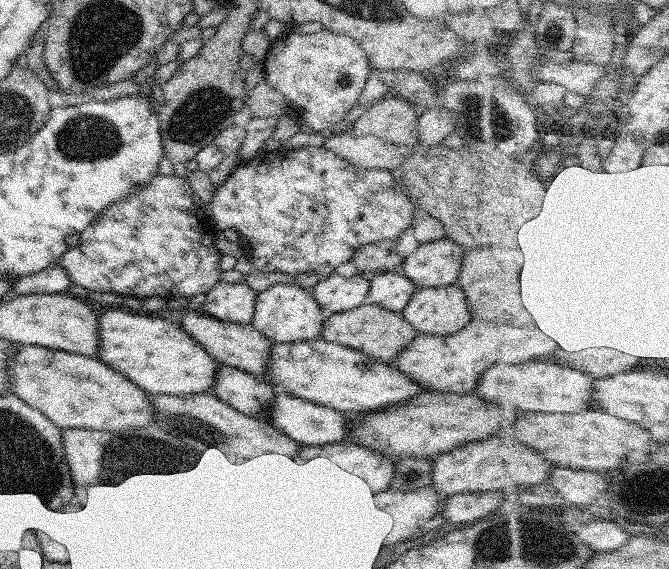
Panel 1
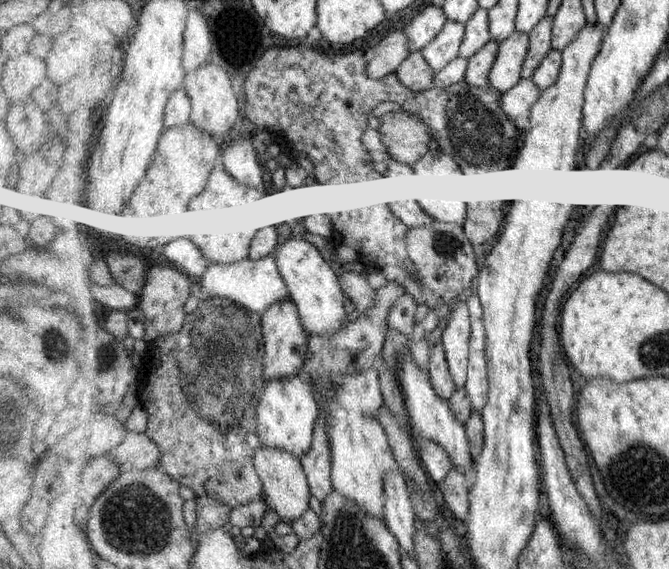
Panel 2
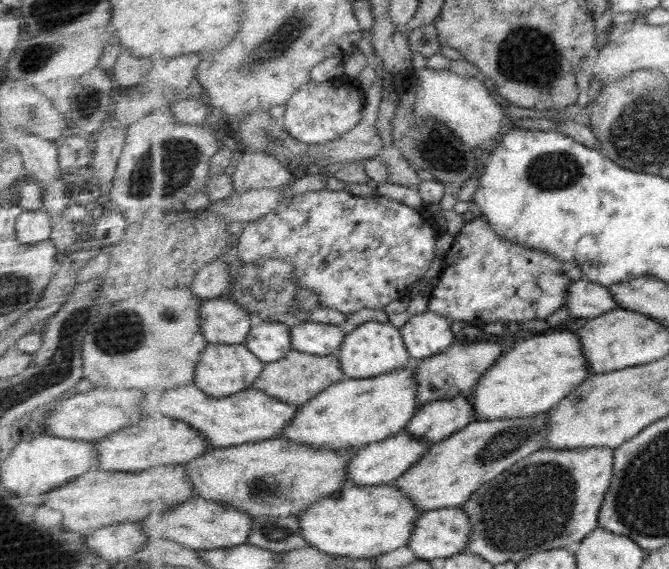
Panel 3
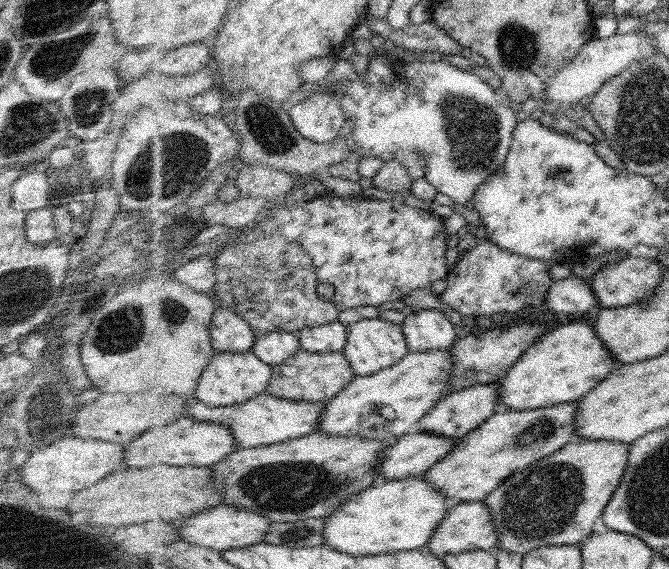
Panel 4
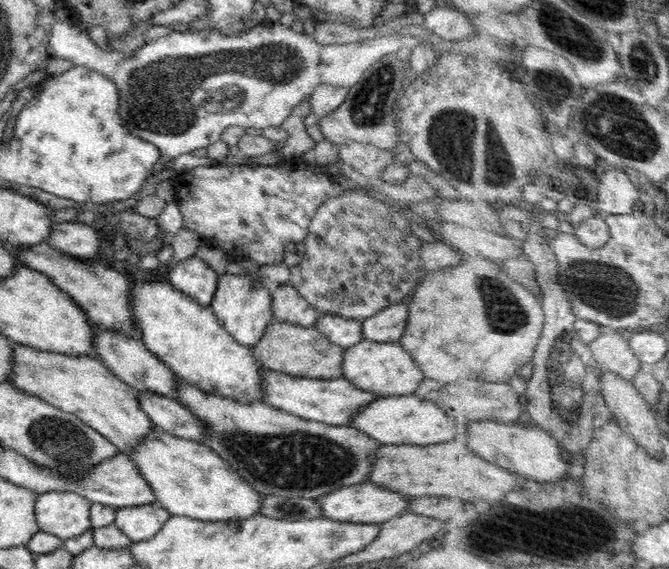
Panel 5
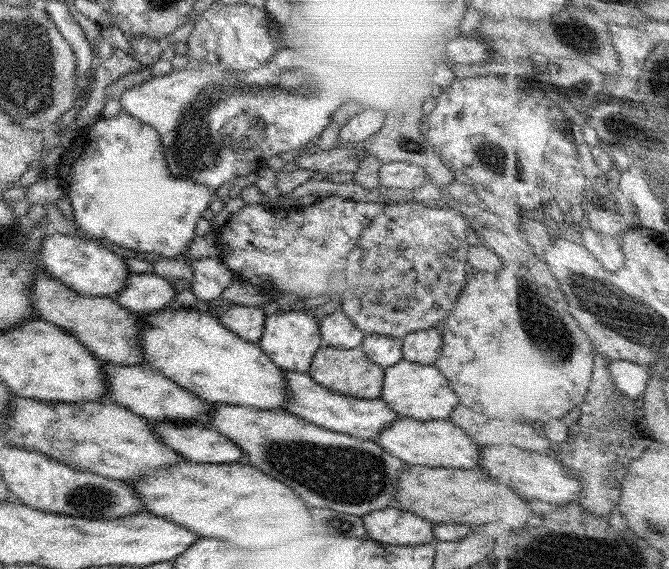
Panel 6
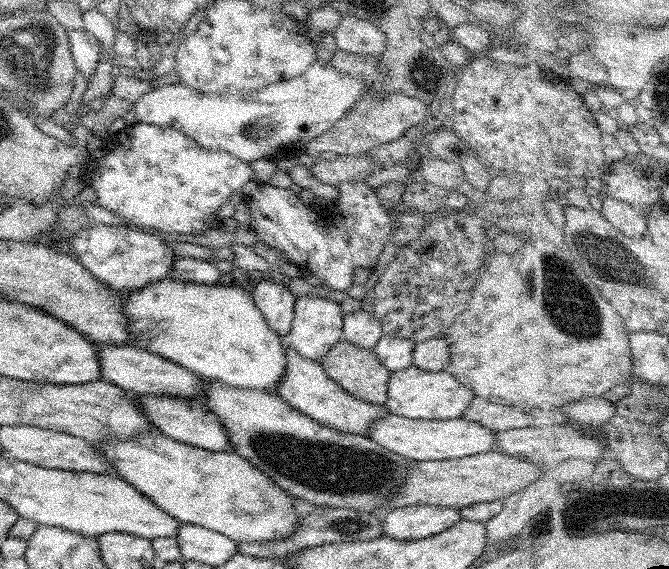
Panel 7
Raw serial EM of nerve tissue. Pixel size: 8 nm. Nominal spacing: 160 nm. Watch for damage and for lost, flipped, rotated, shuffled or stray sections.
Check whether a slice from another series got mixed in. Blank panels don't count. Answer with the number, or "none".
2

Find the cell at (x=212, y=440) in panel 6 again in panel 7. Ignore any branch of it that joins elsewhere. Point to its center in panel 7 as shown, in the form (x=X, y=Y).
(x=182, y=418)

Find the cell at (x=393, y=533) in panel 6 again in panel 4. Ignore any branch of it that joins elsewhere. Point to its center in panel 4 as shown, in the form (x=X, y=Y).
(x=225, y=527)

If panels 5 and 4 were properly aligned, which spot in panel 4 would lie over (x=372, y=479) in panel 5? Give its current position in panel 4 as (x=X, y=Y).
(x=241, y=505)

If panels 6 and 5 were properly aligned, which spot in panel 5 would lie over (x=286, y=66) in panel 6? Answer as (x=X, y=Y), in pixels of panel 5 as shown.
(x=272, y=47)

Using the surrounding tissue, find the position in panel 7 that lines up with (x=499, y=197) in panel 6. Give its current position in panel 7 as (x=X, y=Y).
(x=526, y=185)

